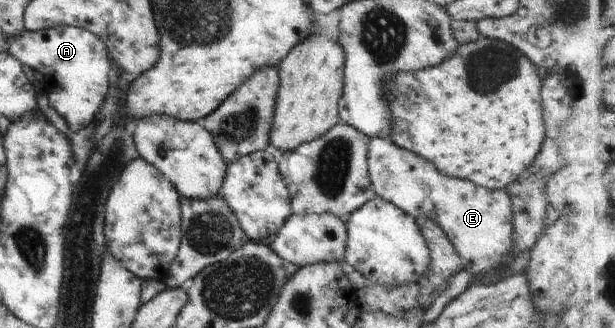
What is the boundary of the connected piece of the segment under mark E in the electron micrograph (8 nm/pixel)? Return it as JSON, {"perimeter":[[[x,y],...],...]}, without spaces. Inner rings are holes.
{"perimeter":[[[374,137],[368,143],[368,172],[373,191],[381,199],[392,203],[397,209],[407,213],[407,199],[429,199],[435,207],[435,221],[447,234],[448,240],[455,246],[456,252],[463,258],[464,270],[473,275],[490,272],[493,268],[504,267],[506,259],[515,255],[512,249],[513,231],[512,203],[505,190],[489,189],[469,180],[443,175],[436,170],[431,161],[406,150],[387,137]]]}

